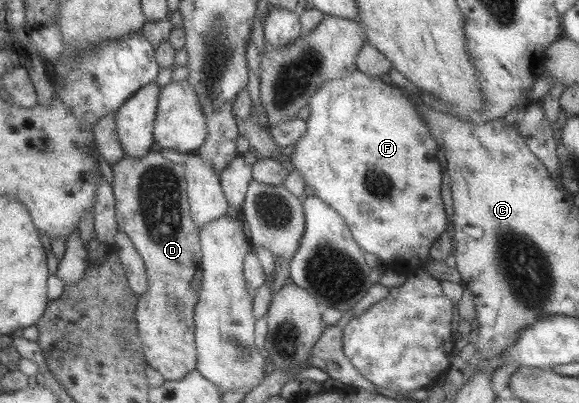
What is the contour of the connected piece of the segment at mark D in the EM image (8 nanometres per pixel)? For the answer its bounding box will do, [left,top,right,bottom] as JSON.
[110,149,201,381]

